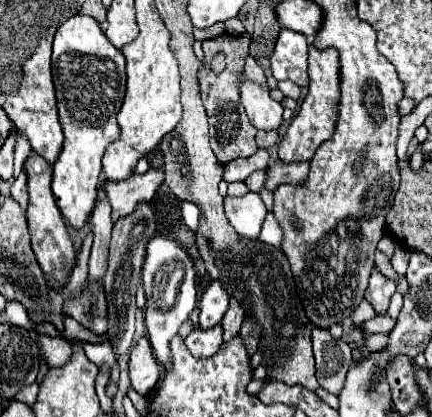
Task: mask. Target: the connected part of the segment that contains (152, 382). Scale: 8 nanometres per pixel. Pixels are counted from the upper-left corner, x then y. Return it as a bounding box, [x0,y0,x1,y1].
[130,337,160,395]

